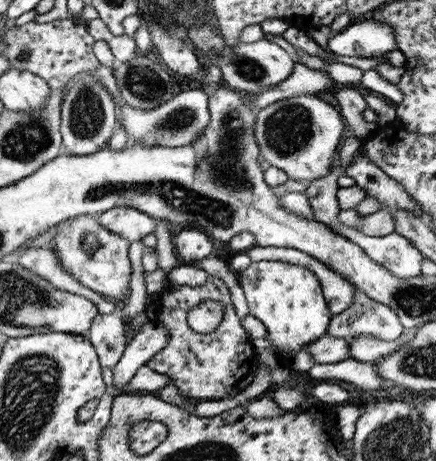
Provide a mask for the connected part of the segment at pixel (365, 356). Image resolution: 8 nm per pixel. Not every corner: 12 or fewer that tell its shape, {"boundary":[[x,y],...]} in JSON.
{"boundary":[[408,334],[380,341],[372,335],[348,339],[349,357],[376,363],[406,345]]}

